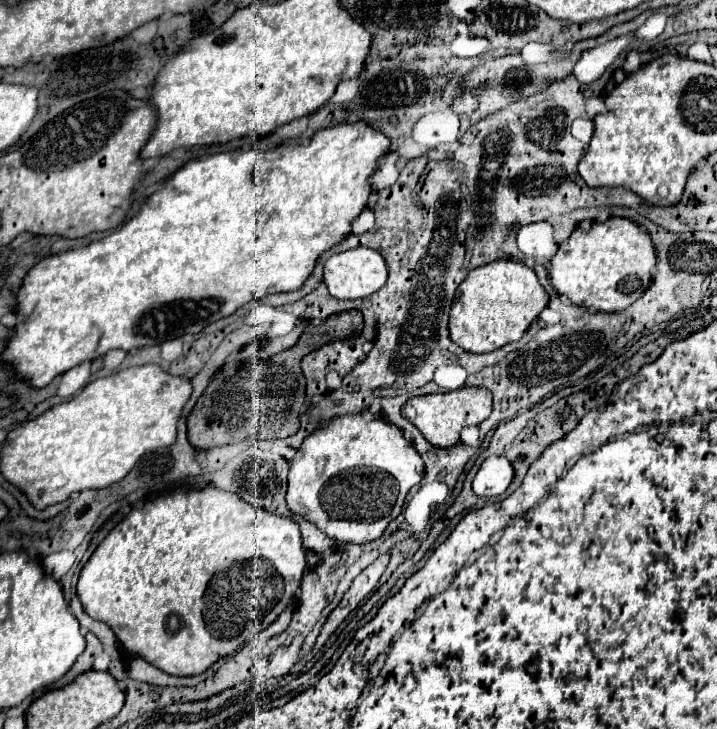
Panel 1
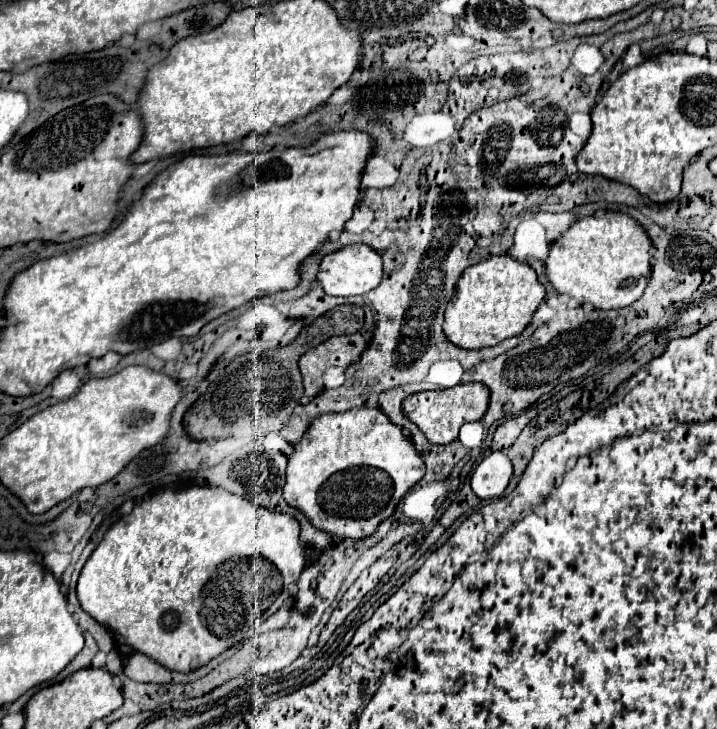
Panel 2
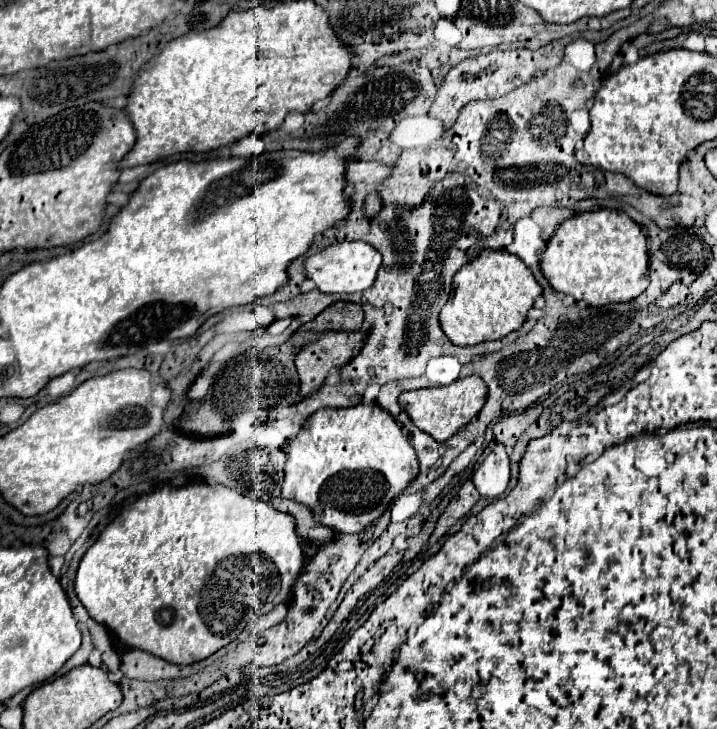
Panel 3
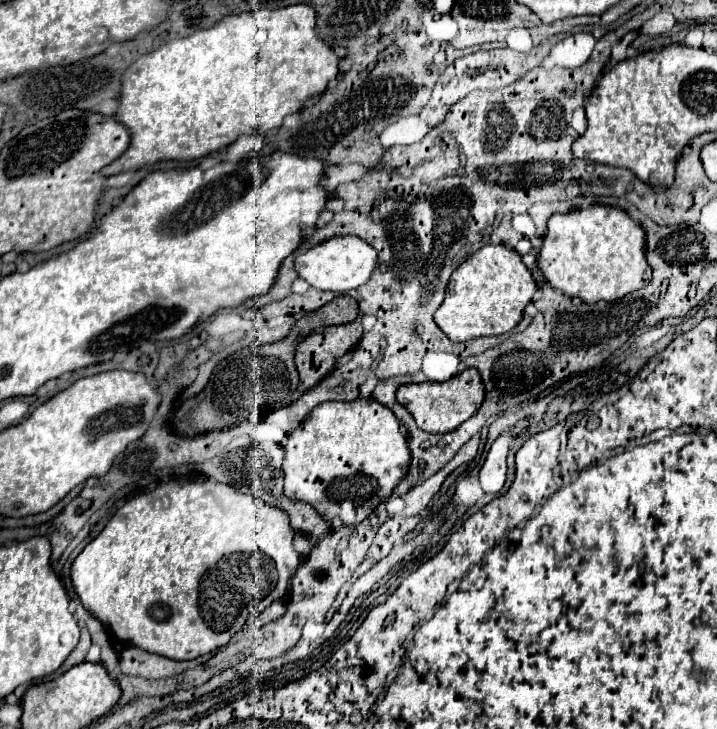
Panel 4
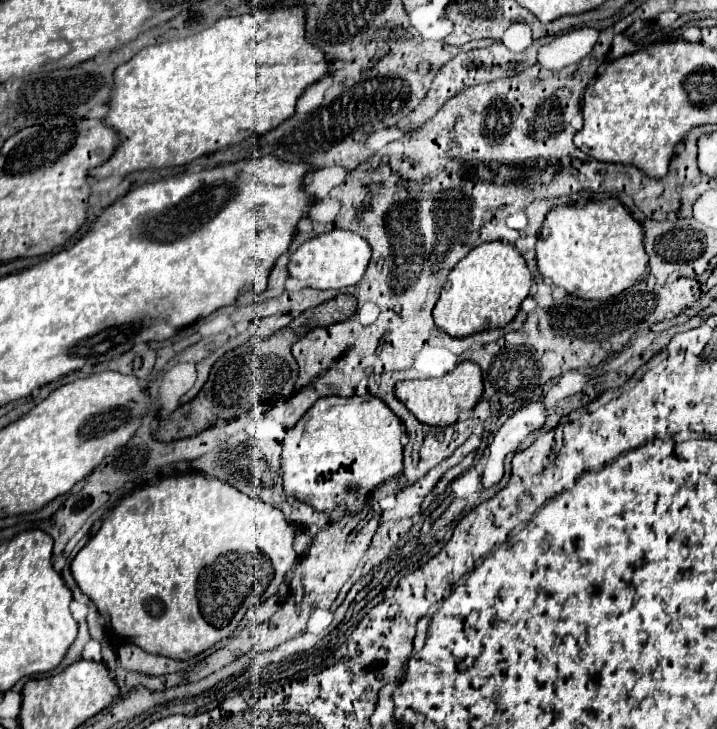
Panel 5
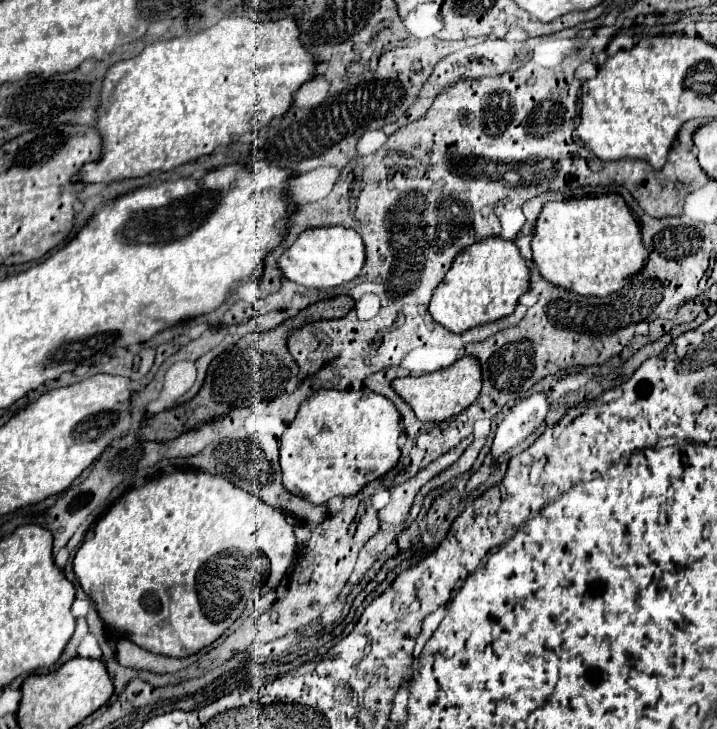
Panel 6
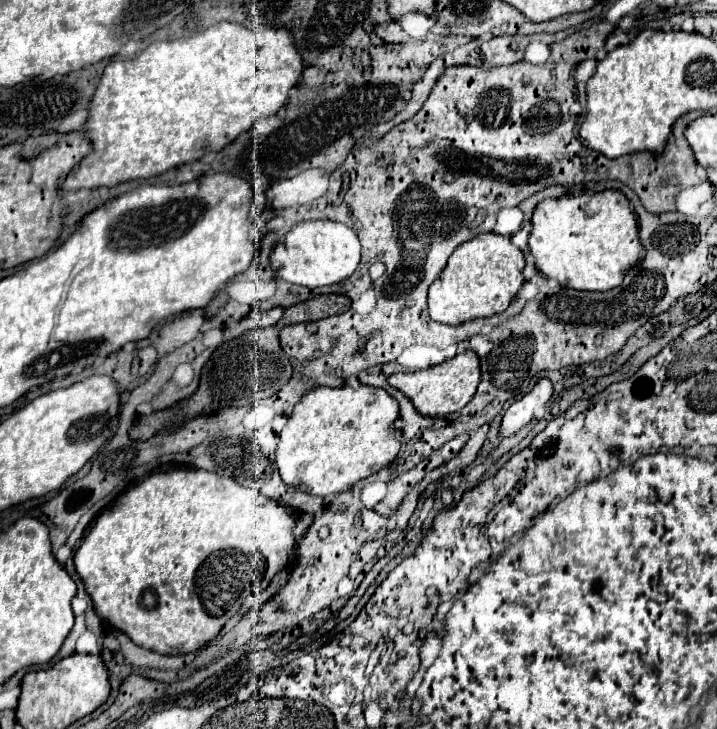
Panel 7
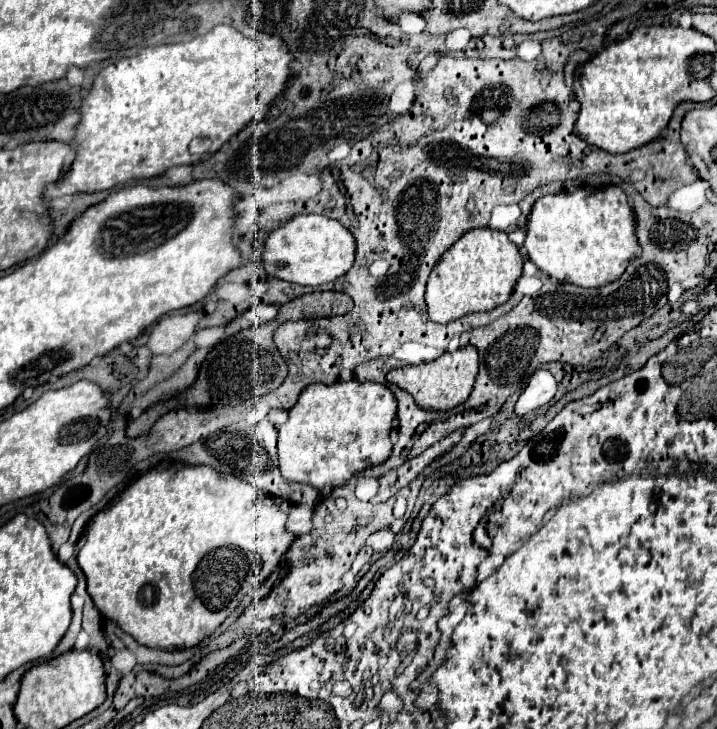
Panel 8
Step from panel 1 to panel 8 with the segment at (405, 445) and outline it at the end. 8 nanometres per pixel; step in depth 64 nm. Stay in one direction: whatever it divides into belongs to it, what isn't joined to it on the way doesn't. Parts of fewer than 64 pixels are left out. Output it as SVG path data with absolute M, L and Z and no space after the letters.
M334 382L334 384L310 384L306 386L298 402L288 410L288 420L280 426L278 456L280 472L286 480L308 482L316 490L324 486L336 488L344 484L352 474L366 470L368 466L380 464L390 456L392 450L392 420L396 418L396 396L392 390L378 382Z

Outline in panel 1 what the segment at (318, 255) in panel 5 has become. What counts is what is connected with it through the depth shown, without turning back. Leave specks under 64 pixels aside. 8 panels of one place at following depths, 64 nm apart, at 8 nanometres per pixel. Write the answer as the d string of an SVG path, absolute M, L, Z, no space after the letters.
M358 246L358 248L330 256L324 264L322 276L324 276L324 284L326 284L328 292L334 298L356 300L356 298L368 298L370 294L380 290L388 278L388 268L386 268L384 258L380 256L380 252L366 248L366 246Z

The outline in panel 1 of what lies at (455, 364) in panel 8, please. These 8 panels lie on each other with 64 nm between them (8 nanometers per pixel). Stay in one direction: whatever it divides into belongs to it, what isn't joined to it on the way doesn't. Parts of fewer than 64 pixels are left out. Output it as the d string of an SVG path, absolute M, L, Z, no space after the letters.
M464 386L444 394L416 396L402 406L402 416L408 418L422 432L422 436L436 448L450 448L458 444L460 430L470 424L474 426L480 424L490 416L490 412L492 412L492 394L486 388L476 388L476 386Z

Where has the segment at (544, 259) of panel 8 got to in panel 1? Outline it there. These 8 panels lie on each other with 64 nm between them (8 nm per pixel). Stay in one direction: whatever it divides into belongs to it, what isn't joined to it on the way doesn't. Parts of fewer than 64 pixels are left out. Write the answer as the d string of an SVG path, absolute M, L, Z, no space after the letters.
M608 218L606 222L592 222L590 230L580 230L580 226L576 226L570 238L558 244L558 252L550 260L548 276L558 294L568 296L572 304L602 312L618 312L632 306L646 292L646 288L652 282L654 266L656 266L656 254L650 236L636 222L628 218Z

